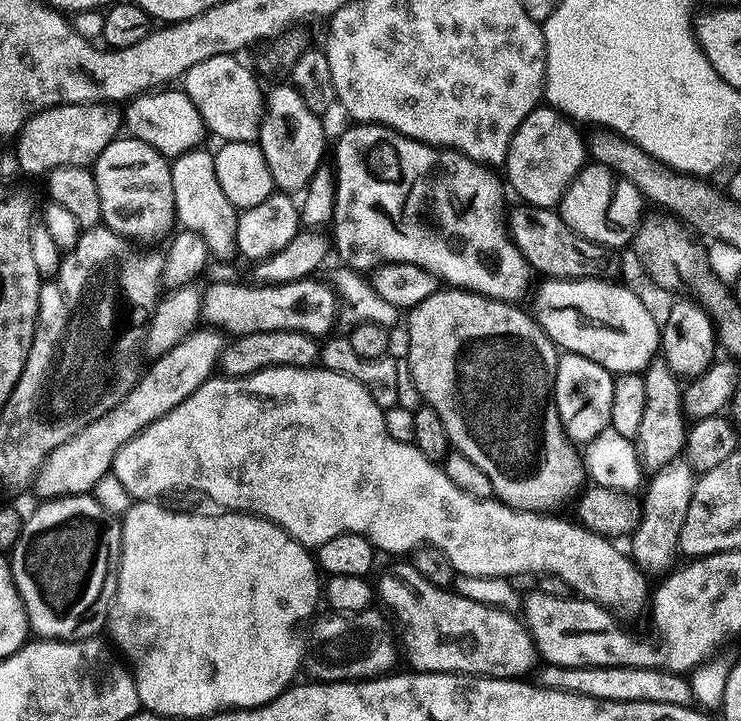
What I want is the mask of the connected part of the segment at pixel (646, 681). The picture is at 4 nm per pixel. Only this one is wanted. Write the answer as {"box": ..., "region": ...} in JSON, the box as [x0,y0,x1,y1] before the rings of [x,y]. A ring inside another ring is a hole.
{"box":[532,663,694,705],"region":[[[543,663],[532,674],[533,681],[542,688],[562,689],[606,701],[663,702],[667,705],[689,705],[694,698],[691,681],[681,673],[667,668],[648,667],[560,667]]]}

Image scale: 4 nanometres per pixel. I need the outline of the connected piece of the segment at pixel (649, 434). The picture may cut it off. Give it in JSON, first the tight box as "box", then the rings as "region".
{"box":[634,358,686,470],"region":[[[663,358],[652,359],[642,375],[646,382],[646,406],[642,409],[642,423],[634,443],[643,465],[655,470],[675,459],[683,449],[686,434],[684,388],[681,377]]]}

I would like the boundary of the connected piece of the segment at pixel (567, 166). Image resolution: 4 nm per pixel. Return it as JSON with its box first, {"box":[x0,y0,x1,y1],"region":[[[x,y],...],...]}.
{"box":[508,106,586,209],"region":[[[551,106],[535,108],[531,114],[521,122],[518,130],[512,135],[512,141],[508,147],[508,180],[512,183],[514,191],[520,195],[519,199],[525,204],[533,204],[536,208],[555,209],[560,199],[566,194],[570,182],[580,172],[586,163],[586,140],[580,137],[580,132],[569,117],[562,112],[557,112]]]}

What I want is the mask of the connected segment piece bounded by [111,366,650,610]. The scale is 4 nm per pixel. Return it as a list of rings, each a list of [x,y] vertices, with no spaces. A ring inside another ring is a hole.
[[[278,366],[277,368],[267,368],[261,372],[255,372],[249,376],[226,376],[223,374],[213,375],[211,380],[206,381],[202,386],[198,386],[198,390],[194,390],[194,394],[190,394],[190,398],[186,398],[182,402],[178,402],[178,406],[174,406],[174,410],[170,410],[170,414],[166,414],[162,418],[158,418],[150,426],[146,426],[146,430],[137,432],[134,438],[130,438],[125,442],[125,444],[116,451],[116,457],[112,463],[111,475],[118,478],[118,482],[122,482],[122,486],[126,486],[126,490],[129,494],[132,495],[133,501],[138,500],[156,500],[157,498],[164,498],[167,492],[201,492],[208,500],[213,500],[217,504],[217,509],[227,510],[229,512],[245,512],[248,516],[261,516],[263,520],[269,520],[274,522],[282,530],[286,530],[291,536],[293,536],[299,544],[305,546],[318,546],[322,542],[330,542],[330,538],[338,538],[338,534],[362,534],[366,537],[367,540],[372,544],[372,547],[379,550],[381,553],[384,552],[408,552],[411,553],[413,550],[427,545],[430,548],[437,548],[442,550],[442,554],[446,554],[446,558],[450,558],[452,563],[452,572],[459,574],[460,576],[503,576],[505,578],[516,578],[516,575],[519,572],[536,572],[535,574],[551,574],[562,578],[562,582],[566,582],[569,586],[569,589],[577,597],[594,600],[598,604],[603,604],[609,609],[617,610],[623,604],[636,604],[640,599],[643,598],[649,593],[650,584],[646,581],[645,573],[641,572],[639,568],[636,567],[635,560],[632,559],[631,555],[627,551],[619,552],[615,548],[613,541],[606,536],[600,536],[596,532],[591,532],[591,530],[586,529],[579,522],[571,522],[568,520],[563,520],[562,517],[556,516],[560,514],[545,514],[543,512],[523,512],[517,508],[512,508],[508,504],[502,503],[501,500],[495,498],[489,498],[483,500],[482,498],[474,498],[470,494],[466,494],[462,490],[458,490],[458,486],[454,486],[454,482],[450,482],[450,478],[446,478],[443,467],[437,461],[426,458],[426,454],[422,454],[422,450],[416,448],[415,443],[407,444],[406,442],[394,442],[394,438],[390,438],[390,434],[386,430],[386,422],[384,421],[384,409],[378,406],[378,402],[374,402],[374,398],[370,398],[370,394],[364,387],[361,386],[358,382],[354,382],[350,378],[346,378],[346,374],[338,374],[337,372],[332,372],[328,368],[323,366],[313,366],[310,368],[291,368],[290,366]]]

